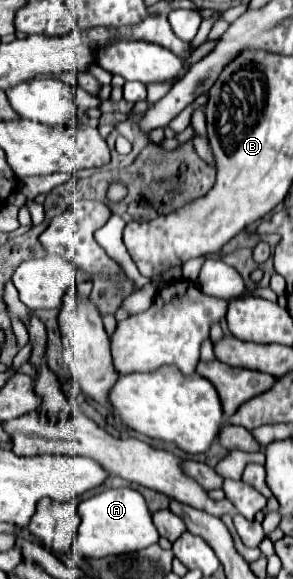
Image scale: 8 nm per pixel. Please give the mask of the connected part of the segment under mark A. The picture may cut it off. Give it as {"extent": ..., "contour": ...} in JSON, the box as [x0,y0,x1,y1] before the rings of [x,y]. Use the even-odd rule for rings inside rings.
{"extent":[75,488,159,558],"contour":[[[131,488],[105,490],[97,496],[91,496],[81,502],[79,514],[81,514],[81,524],[75,538],[75,548],[83,558],[101,558],[101,556],[119,556],[125,552],[139,552],[141,548],[147,548],[149,544],[155,544],[159,540],[145,498]]]}

